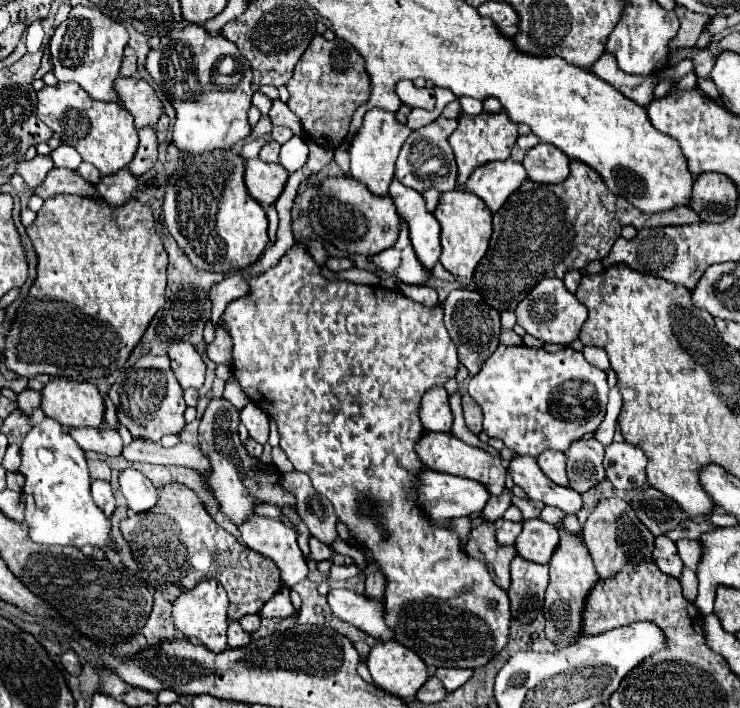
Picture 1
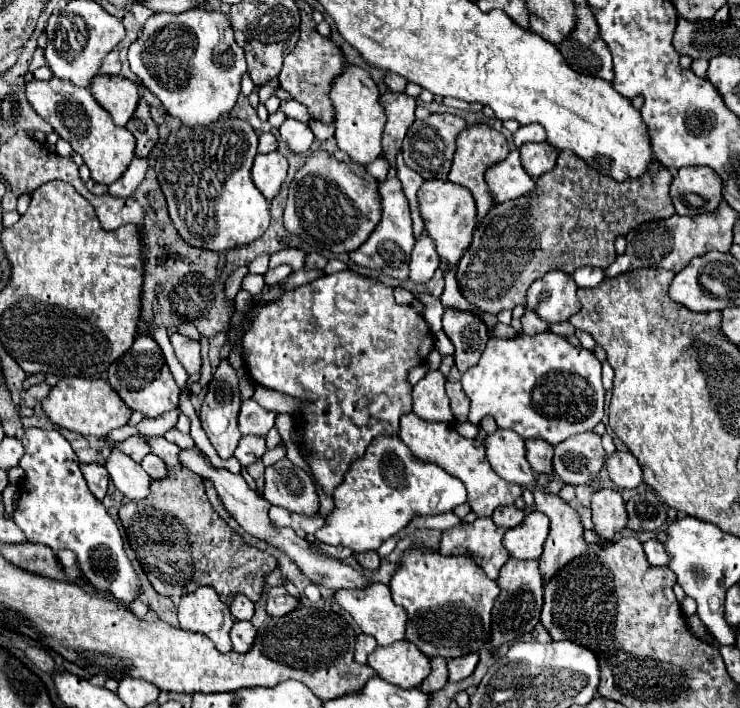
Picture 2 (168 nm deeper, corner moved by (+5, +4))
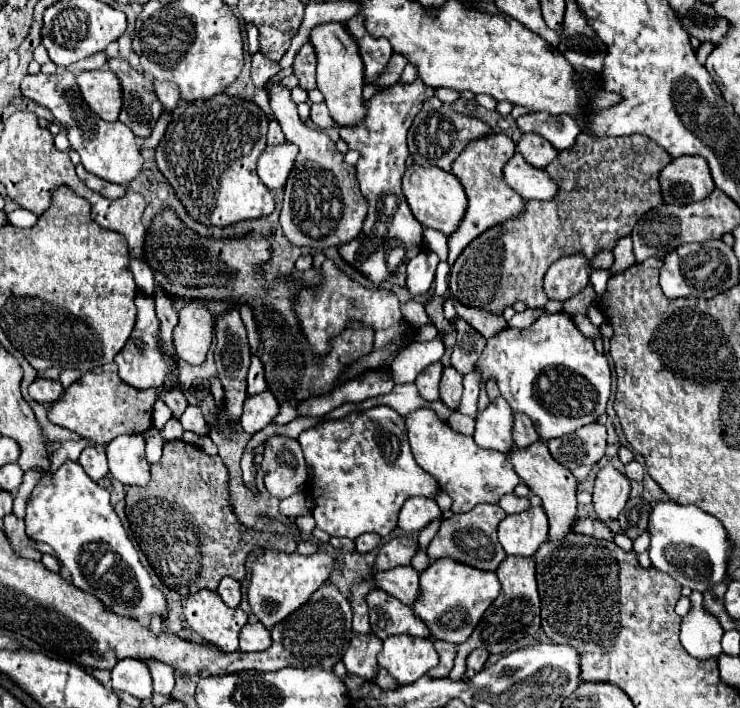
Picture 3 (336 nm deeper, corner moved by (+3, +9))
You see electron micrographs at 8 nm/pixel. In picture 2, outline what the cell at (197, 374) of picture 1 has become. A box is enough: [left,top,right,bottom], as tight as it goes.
[171,334,201,376]

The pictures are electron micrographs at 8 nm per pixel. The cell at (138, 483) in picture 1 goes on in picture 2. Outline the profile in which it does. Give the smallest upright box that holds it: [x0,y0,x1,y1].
[105,450,149,500]

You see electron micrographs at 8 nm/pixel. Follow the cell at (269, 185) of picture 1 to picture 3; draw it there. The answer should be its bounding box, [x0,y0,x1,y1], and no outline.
[257,143,297,189]

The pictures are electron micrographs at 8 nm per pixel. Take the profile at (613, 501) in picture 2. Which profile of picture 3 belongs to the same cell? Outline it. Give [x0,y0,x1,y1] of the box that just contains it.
[593,465,629,521]

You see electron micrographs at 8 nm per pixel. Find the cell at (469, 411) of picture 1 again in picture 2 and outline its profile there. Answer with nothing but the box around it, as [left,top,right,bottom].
[447,382,469,422]

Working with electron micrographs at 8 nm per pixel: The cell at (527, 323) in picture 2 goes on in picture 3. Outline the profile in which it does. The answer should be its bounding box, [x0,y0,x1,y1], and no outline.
[449,133,671,315]

